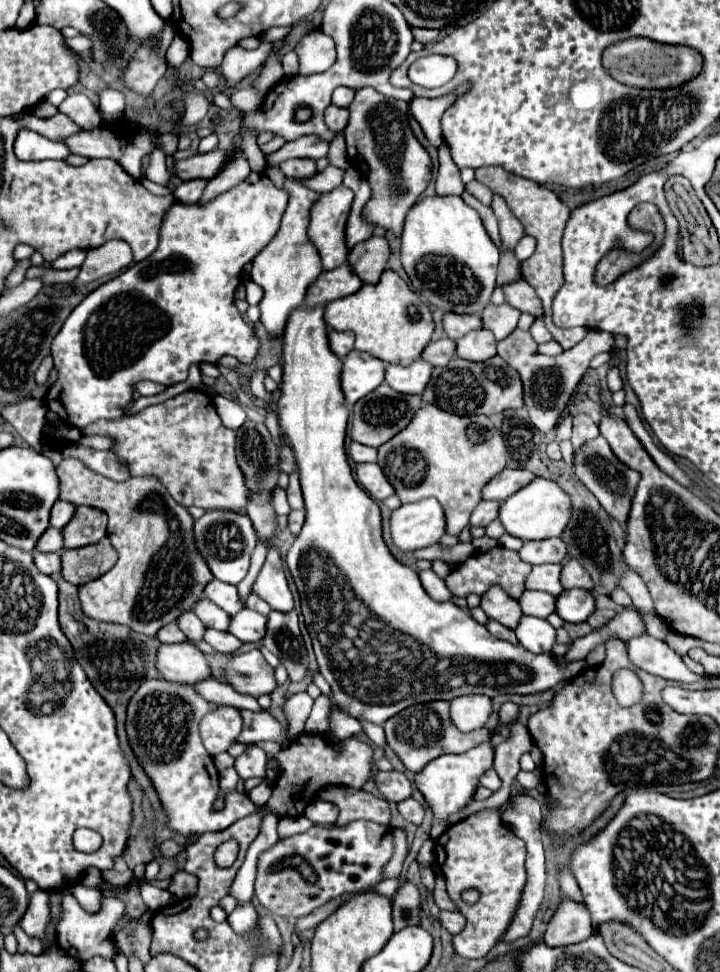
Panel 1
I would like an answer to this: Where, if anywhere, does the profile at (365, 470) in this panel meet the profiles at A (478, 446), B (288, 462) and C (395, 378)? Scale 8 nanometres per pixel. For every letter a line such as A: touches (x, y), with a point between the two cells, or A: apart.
A: touches (386, 477)
B: apart
C: apart

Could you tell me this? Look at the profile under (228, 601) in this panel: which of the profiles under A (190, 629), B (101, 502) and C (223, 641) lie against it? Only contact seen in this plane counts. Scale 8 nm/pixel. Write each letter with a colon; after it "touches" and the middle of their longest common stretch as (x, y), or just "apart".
A: apart
B: touches (206, 586)
C: apart

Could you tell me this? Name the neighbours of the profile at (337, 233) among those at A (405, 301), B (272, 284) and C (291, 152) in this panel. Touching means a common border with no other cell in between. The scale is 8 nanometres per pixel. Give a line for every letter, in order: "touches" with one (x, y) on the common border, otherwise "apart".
A: apart
B: touches (310, 238)
C: apart

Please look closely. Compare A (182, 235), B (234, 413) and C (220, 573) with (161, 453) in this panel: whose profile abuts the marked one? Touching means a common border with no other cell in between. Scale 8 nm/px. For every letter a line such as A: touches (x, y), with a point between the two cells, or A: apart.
A: touches (100, 420)
B: touches (219, 416)
C: touches (226, 510)

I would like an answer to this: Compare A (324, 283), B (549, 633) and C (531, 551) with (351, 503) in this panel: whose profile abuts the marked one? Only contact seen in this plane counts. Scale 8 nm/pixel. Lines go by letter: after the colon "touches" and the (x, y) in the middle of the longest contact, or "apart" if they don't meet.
A: touches (314, 306)
B: touches (531, 651)
C: apart

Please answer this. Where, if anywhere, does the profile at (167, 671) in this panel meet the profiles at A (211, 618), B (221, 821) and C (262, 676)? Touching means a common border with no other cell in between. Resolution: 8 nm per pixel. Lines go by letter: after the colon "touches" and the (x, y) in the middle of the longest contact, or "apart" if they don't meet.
A: apart
B: touches (175, 681)
C: touches (209, 666)

